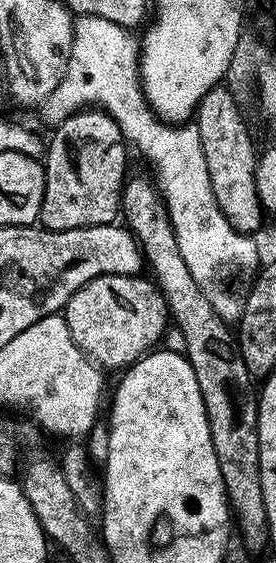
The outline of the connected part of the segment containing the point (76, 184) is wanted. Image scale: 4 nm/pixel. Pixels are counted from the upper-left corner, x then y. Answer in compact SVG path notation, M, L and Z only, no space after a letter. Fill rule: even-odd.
M102 110L74 112L61 122L49 136L45 148L45 190L39 211L38 223L42 227L57 230L77 230L94 224L114 224L120 219L123 203L123 182L129 175L127 169L128 145L125 143L117 122Z

